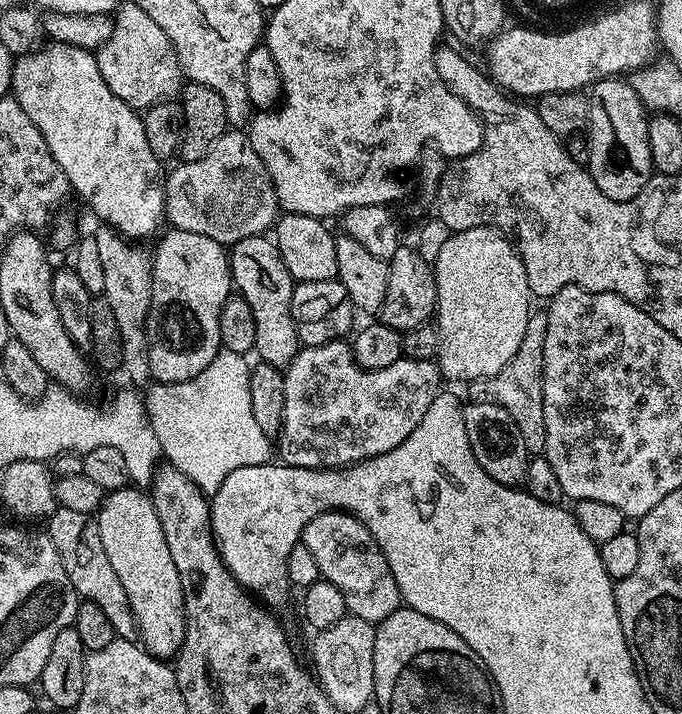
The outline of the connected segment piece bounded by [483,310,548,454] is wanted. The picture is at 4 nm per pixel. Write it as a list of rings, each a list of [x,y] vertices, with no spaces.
[[[533,311],[528,317],[526,334],[522,338],[522,346],[518,346],[518,354],[506,362],[506,366],[496,376],[487,377],[483,381],[483,395],[496,404],[510,410],[510,418],[522,430],[522,438],[526,442],[529,453],[540,454],[546,442],[546,426],[544,425],[544,395],[542,394],[542,378],[544,377],[544,347],[546,346],[547,311]]]

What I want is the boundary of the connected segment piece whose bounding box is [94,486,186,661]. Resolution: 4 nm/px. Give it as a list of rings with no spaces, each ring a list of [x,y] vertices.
[[[135,486],[107,493],[94,519],[98,535],[102,537],[102,547],[106,549],[106,559],[110,566],[114,566],[114,574],[118,574],[122,590],[126,590],[126,596],[130,598],[130,610],[134,610],[139,643],[159,660],[167,661],[175,657],[184,641],[184,591],[182,578],[178,578],[178,566],[174,566],[174,558],[170,558],[170,549],[162,535],[162,522],[158,522],[151,495]]]

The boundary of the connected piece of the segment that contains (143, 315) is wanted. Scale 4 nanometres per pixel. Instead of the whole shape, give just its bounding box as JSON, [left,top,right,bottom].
[94,226,152,385]

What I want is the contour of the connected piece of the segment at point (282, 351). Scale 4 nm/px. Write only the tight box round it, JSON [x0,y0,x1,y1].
[230,235,302,369]

